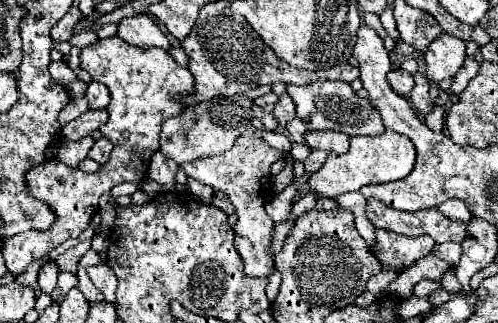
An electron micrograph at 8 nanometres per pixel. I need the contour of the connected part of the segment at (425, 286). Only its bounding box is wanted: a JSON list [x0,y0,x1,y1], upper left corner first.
[414,278,442,298]

